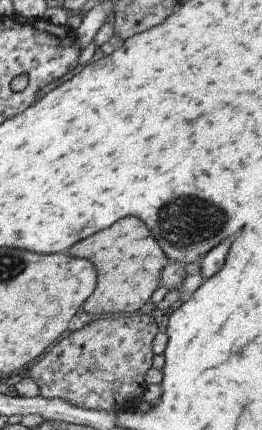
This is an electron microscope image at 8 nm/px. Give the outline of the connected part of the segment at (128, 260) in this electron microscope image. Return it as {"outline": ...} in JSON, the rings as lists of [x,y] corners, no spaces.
{"outline":[[[124,217],[112,227],[102,229],[72,245],[68,251],[76,257],[88,257],[94,265],[97,273],[96,287],[82,307],[86,313],[98,315],[140,310],[159,287],[162,270],[170,261],[152,232],[138,217]]]}

